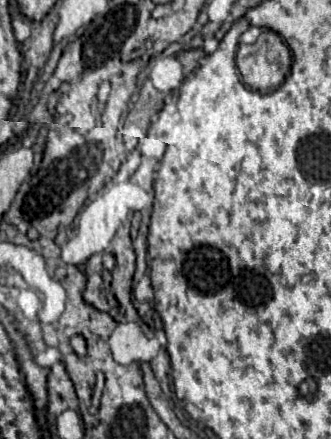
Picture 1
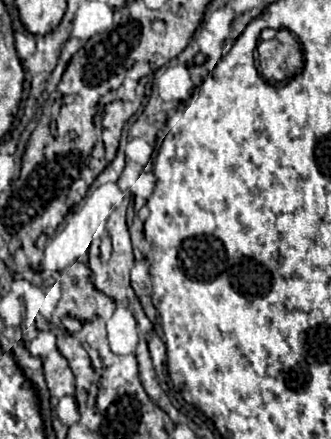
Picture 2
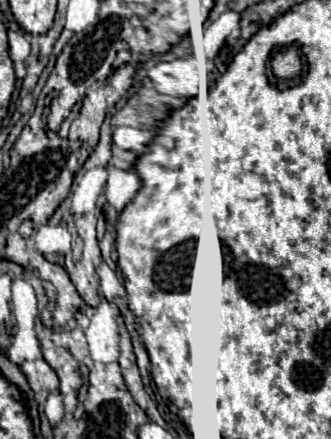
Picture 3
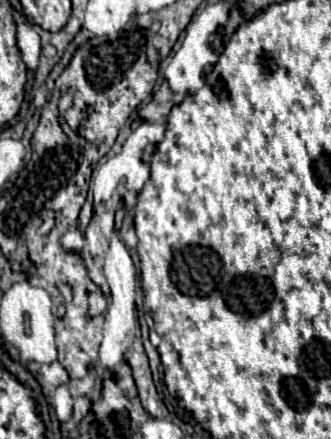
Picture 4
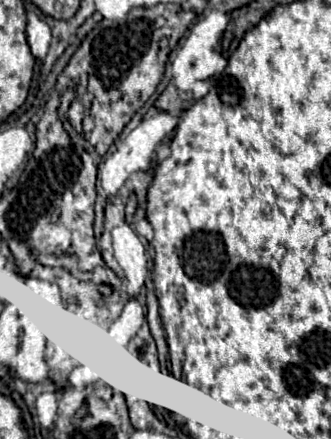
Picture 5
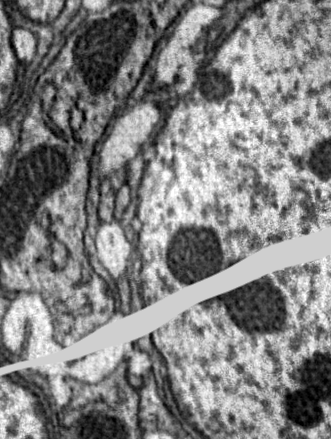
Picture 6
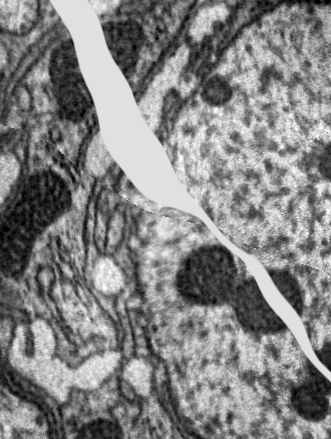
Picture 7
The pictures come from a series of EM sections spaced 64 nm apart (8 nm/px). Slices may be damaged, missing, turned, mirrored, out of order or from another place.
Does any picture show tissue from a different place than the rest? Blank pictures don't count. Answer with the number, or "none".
none

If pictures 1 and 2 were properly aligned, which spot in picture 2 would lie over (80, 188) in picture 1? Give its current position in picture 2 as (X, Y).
(64, 192)

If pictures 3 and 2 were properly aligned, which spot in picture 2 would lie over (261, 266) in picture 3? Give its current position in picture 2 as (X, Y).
(253, 262)

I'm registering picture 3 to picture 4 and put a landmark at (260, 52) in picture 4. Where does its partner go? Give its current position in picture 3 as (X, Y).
(276, 56)

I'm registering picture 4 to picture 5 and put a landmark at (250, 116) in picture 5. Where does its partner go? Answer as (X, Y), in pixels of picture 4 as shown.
(240, 116)

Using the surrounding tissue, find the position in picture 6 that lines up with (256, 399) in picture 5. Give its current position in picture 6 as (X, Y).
(258, 425)

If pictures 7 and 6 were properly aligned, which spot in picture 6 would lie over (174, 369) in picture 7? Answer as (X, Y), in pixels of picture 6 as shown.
(176, 364)

